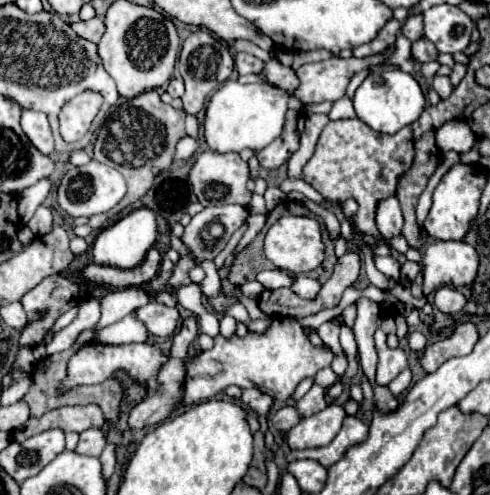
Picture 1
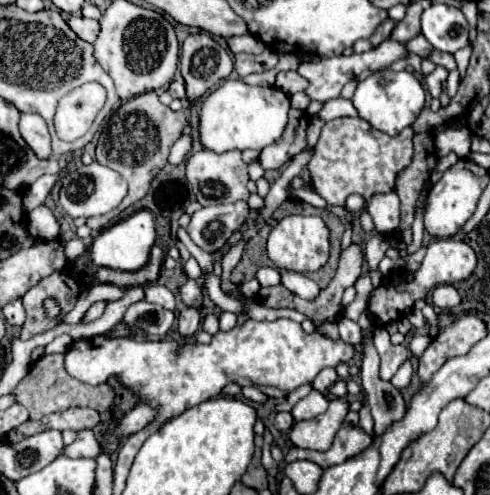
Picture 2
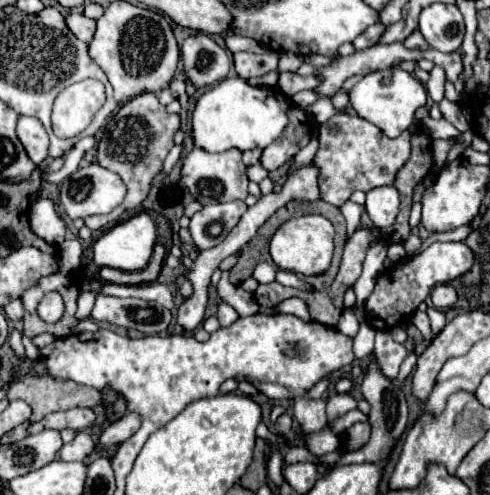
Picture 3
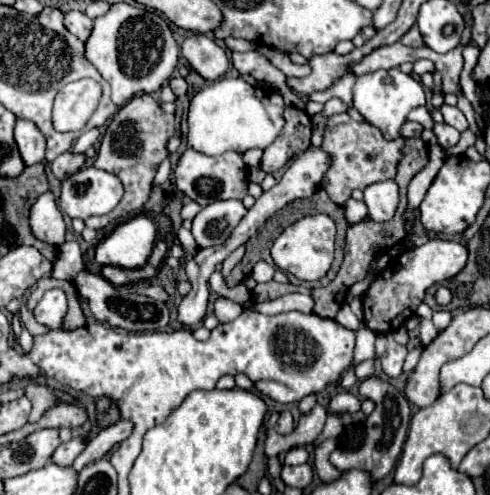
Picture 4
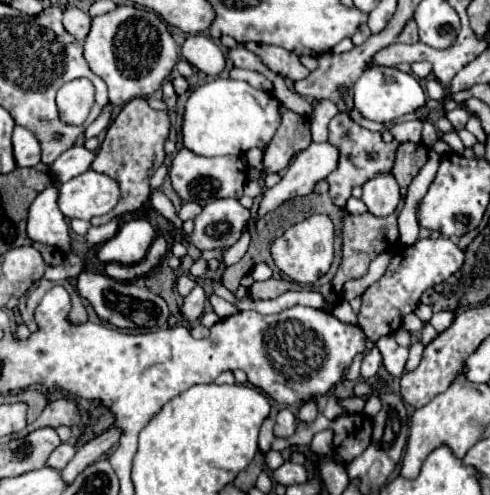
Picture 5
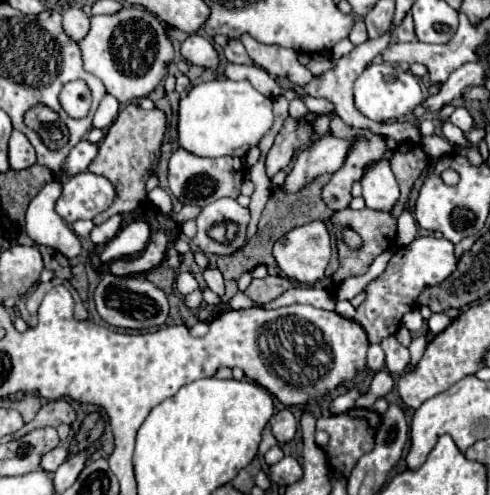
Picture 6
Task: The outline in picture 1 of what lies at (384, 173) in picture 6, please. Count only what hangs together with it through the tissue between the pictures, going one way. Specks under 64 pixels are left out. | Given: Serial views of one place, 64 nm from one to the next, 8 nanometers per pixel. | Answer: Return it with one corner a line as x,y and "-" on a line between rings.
390,196
390,198
384,198
378,202
376,206
376,226
378,226
378,232
390,240
392,236
398,236
400,230
402,230
402,212
400,212
400,202
396,196

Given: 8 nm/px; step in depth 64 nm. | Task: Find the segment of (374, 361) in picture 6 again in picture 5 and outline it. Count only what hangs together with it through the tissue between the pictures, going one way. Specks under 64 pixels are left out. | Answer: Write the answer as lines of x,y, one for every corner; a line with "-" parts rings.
374,346
374,348
364,356
364,360
362,360
362,372
360,372
360,376
362,376
362,378
370,378
370,376
374,376
374,374
378,372
380,366
382,366
382,354
380,354
380,350

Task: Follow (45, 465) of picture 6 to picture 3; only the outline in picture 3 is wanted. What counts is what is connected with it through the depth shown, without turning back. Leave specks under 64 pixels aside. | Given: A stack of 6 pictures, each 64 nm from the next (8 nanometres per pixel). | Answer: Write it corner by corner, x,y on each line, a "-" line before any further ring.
78,432
76,438
70,444
64,444
58,452
58,458
64,462
76,462
76,460
84,460
92,454
94,448
94,440
90,436
90,432

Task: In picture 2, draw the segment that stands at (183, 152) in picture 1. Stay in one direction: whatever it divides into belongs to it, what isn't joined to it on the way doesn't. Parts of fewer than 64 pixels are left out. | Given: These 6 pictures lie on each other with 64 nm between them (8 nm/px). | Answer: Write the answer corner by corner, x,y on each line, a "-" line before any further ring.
182,136
180,140
176,140
176,144
172,146
172,150
170,150
170,156
168,156
168,164
180,164
180,162
184,162
184,158
186,158
186,154
190,152
190,146
192,146
192,140
190,140
190,136

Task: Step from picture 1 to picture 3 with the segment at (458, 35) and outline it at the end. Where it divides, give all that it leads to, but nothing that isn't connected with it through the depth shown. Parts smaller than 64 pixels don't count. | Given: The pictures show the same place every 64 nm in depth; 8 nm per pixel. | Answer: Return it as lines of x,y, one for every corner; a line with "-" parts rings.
430,4
420,14
420,32
426,42
440,52
460,50
464,20
454,4

